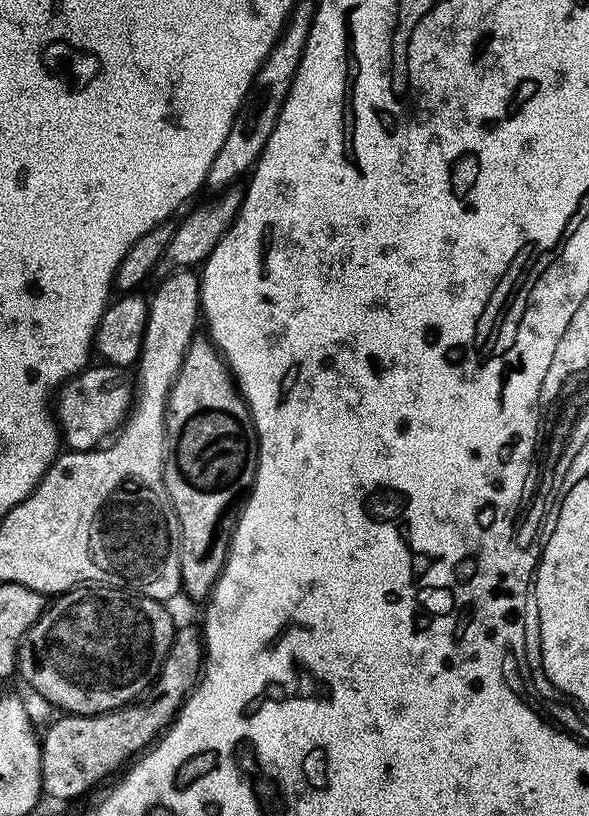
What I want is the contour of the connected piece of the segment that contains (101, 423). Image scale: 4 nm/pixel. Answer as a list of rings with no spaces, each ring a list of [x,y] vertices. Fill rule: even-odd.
[[[103,362],[95,366],[89,366],[84,371],[79,372],[77,376],[72,376],[61,384],[54,397],[54,419],[56,426],[60,430],[63,443],[73,452],[90,452],[101,442],[107,441],[128,419],[128,414],[134,399],[134,384],[131,379],[128,380],[123,371],[112,367],[111,364]]]

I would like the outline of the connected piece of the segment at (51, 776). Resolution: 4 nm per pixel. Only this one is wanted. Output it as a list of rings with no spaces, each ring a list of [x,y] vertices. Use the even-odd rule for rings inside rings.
[[[184,626],[177,627],[176,636],[171,640],[172,645],[170,650],[166,654],[166,658],[162,662],[160,672],[156,675],[156,681],[148,688],[143,697],[137,699],[135,703],[128,704],[124,708],[119,708],[113,712],[104,712],[102,714],[94,714],[93,716],[73,716],[71,714],[61,715],[61,720],[56,720],[49,726],[45,732],[42,732],[42,739],[40,740],[40,773],[42,774],[42,792],[45,797],[48,796],[52,800],[76,800],[83,792],[88,792],[95,786],[99,780],[104,779],[110,775],[111,772],[119,773],[121,769],[125,767],[129,762],[136,759],[141,752],[152,747],[157,740],[160,739],[162,733],[165,732],[172,725],[172,721],[175,720],[176,715],[180,713],[180,708],[184,705],[184,700],[192,693],[193,688],[196,686],[197,680],[200,679],[200,673],[202,671],[202,632],[199,627],[196,628],[184,628]]]

